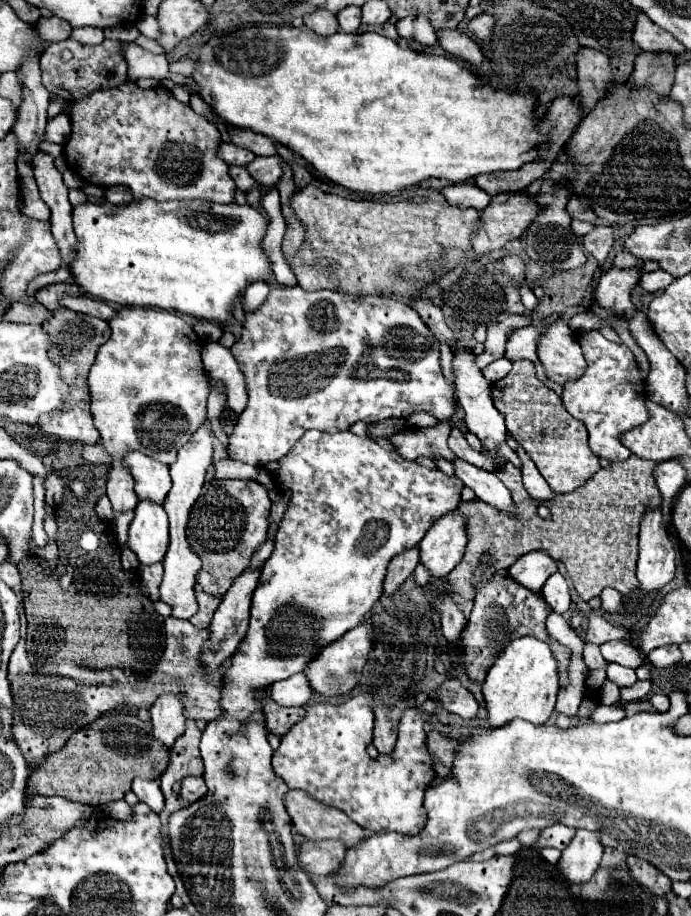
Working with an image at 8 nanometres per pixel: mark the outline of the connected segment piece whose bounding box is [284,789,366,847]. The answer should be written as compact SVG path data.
M290 789L284 805L292 819L292 829L306 839L340 839L352 847L366 835L346 813L314 799L306 791Z

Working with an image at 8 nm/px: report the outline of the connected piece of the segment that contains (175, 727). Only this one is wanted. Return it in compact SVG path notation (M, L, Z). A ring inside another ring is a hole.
M160 695L150 707L152 713L152 731L166 747L172 747L176 737L184 733L184 703L178 695Z

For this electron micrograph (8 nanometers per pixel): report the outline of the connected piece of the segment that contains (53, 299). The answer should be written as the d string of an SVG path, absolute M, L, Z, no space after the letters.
M58 283L58 285L48 285L44 289L40 289L36 293L36 299L50 311L58 311L60 305L60 297L62 295L74 295L74 297L82 297L82 289L78 285L68 285L68 283Z

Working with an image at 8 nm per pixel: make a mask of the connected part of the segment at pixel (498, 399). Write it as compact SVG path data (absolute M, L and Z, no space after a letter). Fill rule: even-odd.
M528 359L512 361L512 371L492 383L494 407L504 415L508 433L524 447L528 457L538 467L540 475L556 493L568 493L582 487L598 469L598 457L588 447L586 427L574 419L562 405L562 399L546 387L538 375L536 365Z

